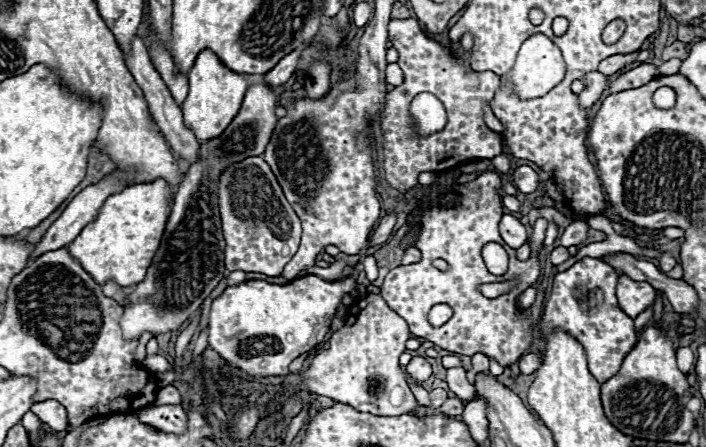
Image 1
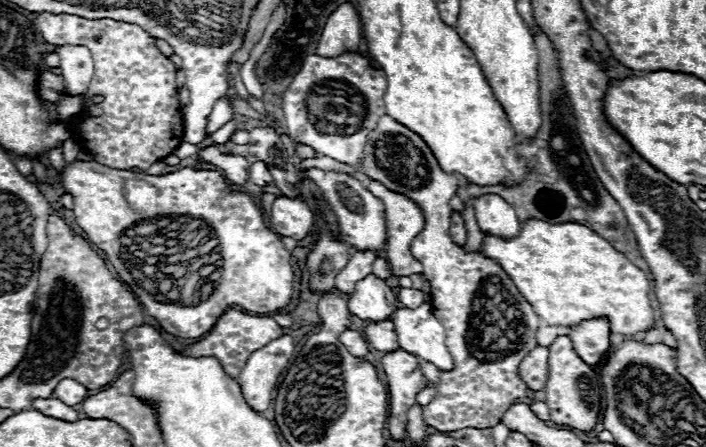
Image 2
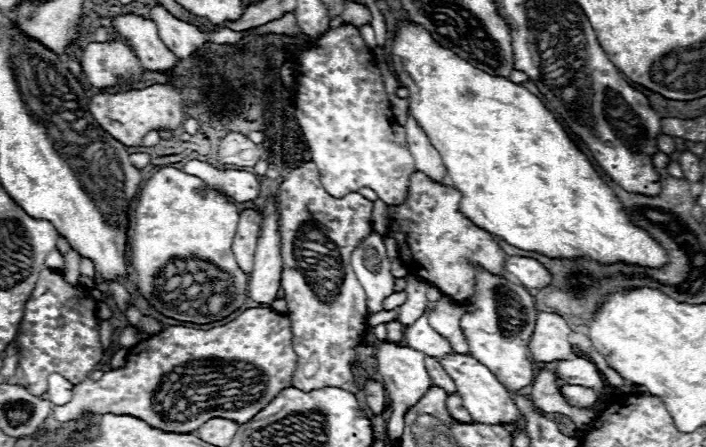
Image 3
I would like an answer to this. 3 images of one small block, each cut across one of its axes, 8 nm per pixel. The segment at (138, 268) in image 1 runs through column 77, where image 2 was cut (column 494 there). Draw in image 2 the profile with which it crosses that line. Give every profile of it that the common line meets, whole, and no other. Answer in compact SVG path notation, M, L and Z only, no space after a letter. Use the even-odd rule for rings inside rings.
M526 220L520 226L518 238L502 240L484 236L482 250L512 276L520 294L550 326L576 328L584 320L606 318L610 336L620 334L624 338L632 338L658 326L648 298L650 284L646 274L622 252L614 250L602 236L582 224Z

